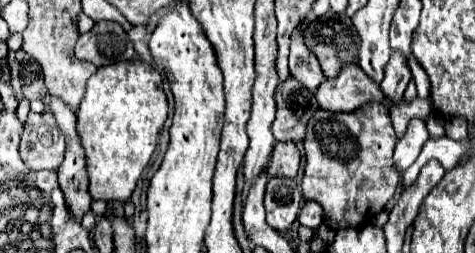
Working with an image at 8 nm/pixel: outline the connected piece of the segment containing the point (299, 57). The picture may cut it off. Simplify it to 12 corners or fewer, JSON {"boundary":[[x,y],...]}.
{"boundary":[[301,28],[291,36],[289,72],[311,92],[323,80]]}

